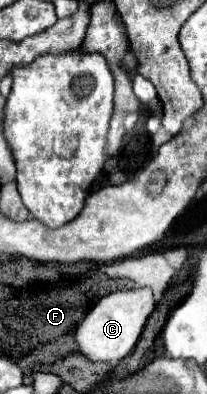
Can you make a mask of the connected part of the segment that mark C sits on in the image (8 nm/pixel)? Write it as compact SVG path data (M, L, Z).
M149 288L119 290L103 296L75 330L75 342L79 346L79 352L91 362L107 362L109 366L117 366L135 348L153 308L155 300Z

